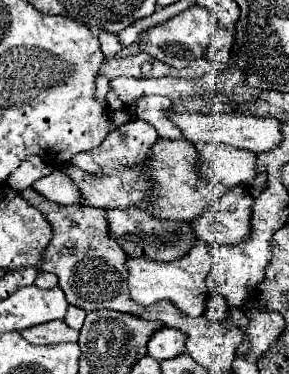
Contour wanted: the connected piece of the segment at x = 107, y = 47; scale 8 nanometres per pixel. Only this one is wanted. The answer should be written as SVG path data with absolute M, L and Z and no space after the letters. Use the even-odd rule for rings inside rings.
M98 32L98 40L100 40L100 46L102 46L102 52L104 52L104 56L106 58L114 58L120 50L122 50L122 46L120 46L120 42L118 42L118 36L116 34L112 34L112 32Z

